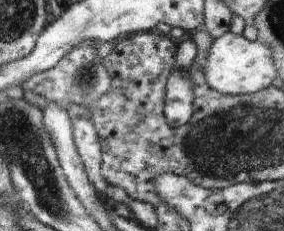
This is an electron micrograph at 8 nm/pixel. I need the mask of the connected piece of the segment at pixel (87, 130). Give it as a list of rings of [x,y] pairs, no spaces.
[[[79,116],[72,120],[72,135],[77,154],[81,156],[88,179],[99,195],[104,196],[108,182],[101,174],[102,148],[95,126],[89,118]]]

